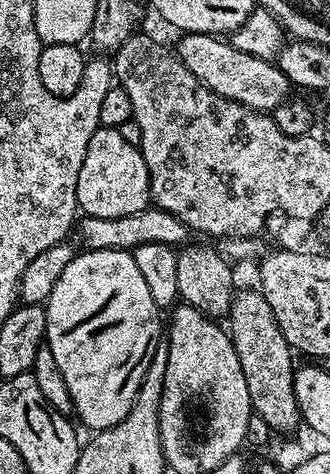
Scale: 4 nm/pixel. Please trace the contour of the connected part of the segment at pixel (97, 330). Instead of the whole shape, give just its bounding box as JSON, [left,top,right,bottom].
[44,248,162,430]

